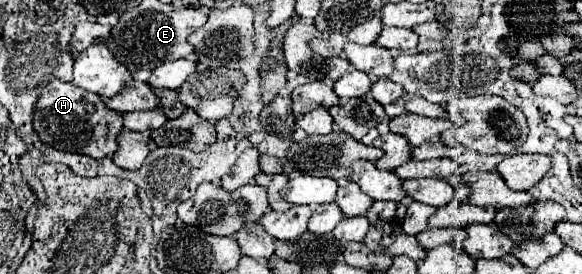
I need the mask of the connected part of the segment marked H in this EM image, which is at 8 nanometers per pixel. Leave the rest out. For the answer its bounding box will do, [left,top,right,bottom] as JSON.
[34,80,122,158]

